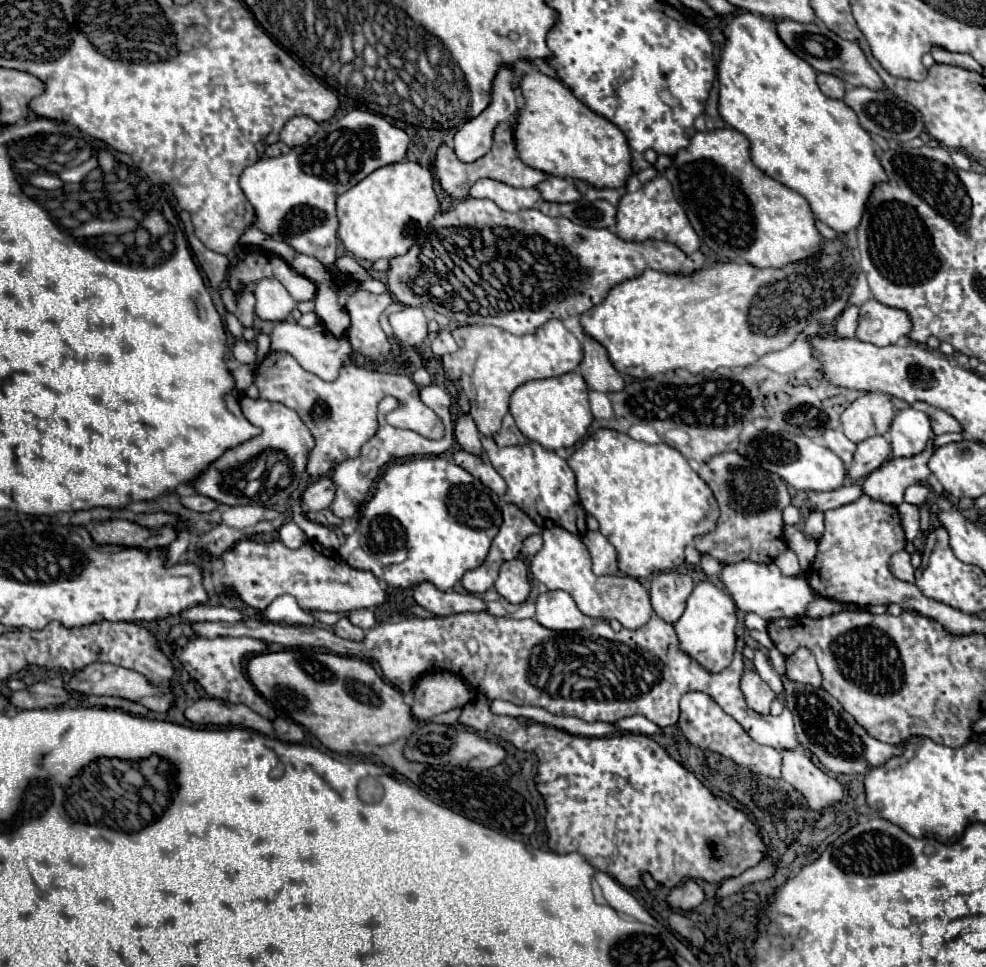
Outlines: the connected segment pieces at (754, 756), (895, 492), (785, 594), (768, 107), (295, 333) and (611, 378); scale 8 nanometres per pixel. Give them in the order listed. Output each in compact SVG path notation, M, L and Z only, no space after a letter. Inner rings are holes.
M704 692L684 694L682 700L680 700L680 720L678 720L678 724L680 724L682 734L694 746L714 750L714 752L734 760L740 766L748 766L758 776L780 778L780 752L774 750L772 746L760 746L758 742L754 742L748 736L748 732L742 730L742 726L730 714L726 714L712 696L704 694Z
M932 440L928 442L928 448L920 452L920 456L892 458L884 462L880 468L876 468L872 474L864 478L862 492L872 500L898 506L904 498L904 490L910 484L916 484L916 480L922 482L928 480L930 470L926 464L930 456L932 456Z
M742 560L738 564L724 566L720 574L720 582L724 590L732 596L736 602L736 608L742 612L756 612L764 620L778 620L778 618L794 618L802 616L806 612L806 604L818 598L806 578L790 578L782 576L782 572L776 568L774 562L770 564L756 564L752 560Z
M744 12L728 24L726 36L728 40L718 62L720 116L726 124L750 140L752 162L764 174L802 194L814 216L838 234L854 232L862 220L862 212L872 190L878 184L888 182L880 158L876 156L876 144L860 126L856 112L852 112L852 108L842 100L832 100L820 92L816 84L816 70L782 44L772 20Z
M278 322L276 328L272 330L272 350L276 352L290 352L292 356L296 356L296 360L300 362L300 366L324 380L334 380L338 376L340 366L344 366L344 362L352 360L352 356L356 354L356 350L352 348L348 336L332 336L326 332L324 324L318 322L314 328L304 328L298 322Z
M588 338L584 340L584 358L580 362L580 374L590 390L596 392L620 392L624 390L624 378L614 370L602 344Z

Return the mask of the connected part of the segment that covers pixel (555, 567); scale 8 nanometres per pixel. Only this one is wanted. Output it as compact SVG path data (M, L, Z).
M560 526L546 528L542 532L542 538L544 538L544 546L532 558L530 572L548 590L564 590L574 598L582 614L594 620L604 620L604 622L618 620L628 630L636 630L650 620L650 616L654 614L652 604L650 604L650 592L636 578L622 576L622 574L596 576L592 572L592 562L580 536Z

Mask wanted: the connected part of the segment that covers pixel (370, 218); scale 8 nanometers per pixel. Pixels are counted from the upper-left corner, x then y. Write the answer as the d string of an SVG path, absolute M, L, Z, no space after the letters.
M396 162L374 170L370 176L360 180L348 192L336 200L338 210L338 238L344 248L362 260L374 262L380 258L394 258L416 242L418 234L438 212L440 204L434 194L434 176L428 168L418 162Z

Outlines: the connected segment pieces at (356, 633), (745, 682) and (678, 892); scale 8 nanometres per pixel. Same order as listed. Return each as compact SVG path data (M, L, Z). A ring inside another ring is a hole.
M340 618L338 624L334 626L334 632L340 638L348 638L348 640L354 640L354 642L362 642L364 640L364 630L362 628L356 628L354 624L350 624L348 618Z
M746 670L742 676L742 692L746 704L758 714L770 714L770 704L776 700L772 688L752 670Z
M688 880L688 882L684 882L682 886L676 886L676 888L666 896L666 902L668 902L672 908L678 908L678 910L682 910L682 912L688 912L688 910L696 908L702 900L704 900L704 892L702 892L702 888L700 888L694 880Z

